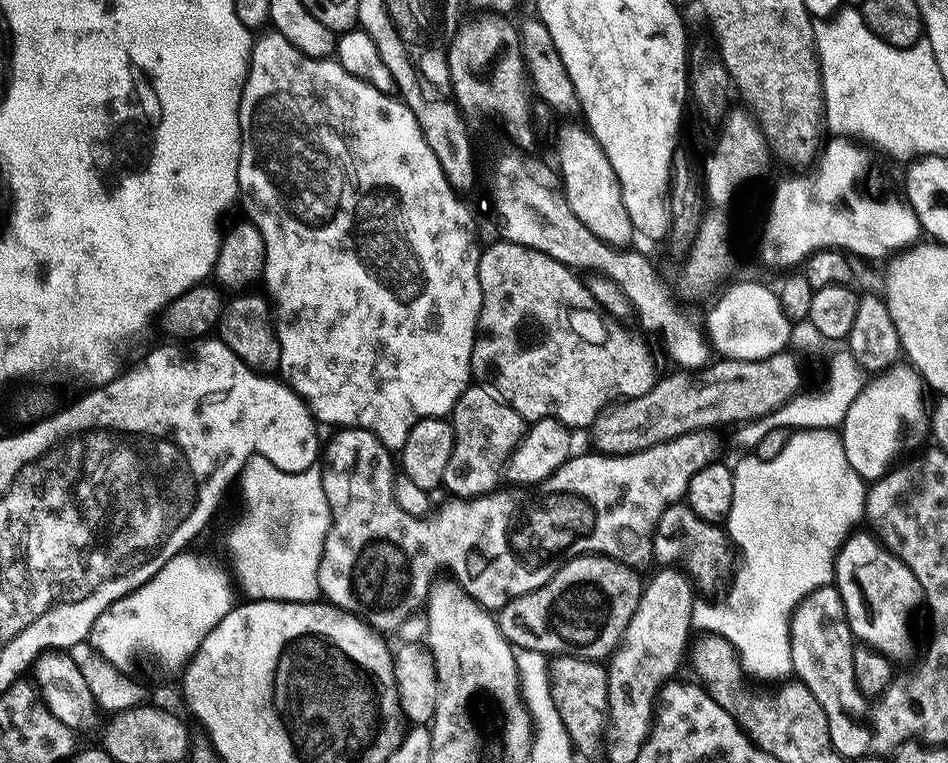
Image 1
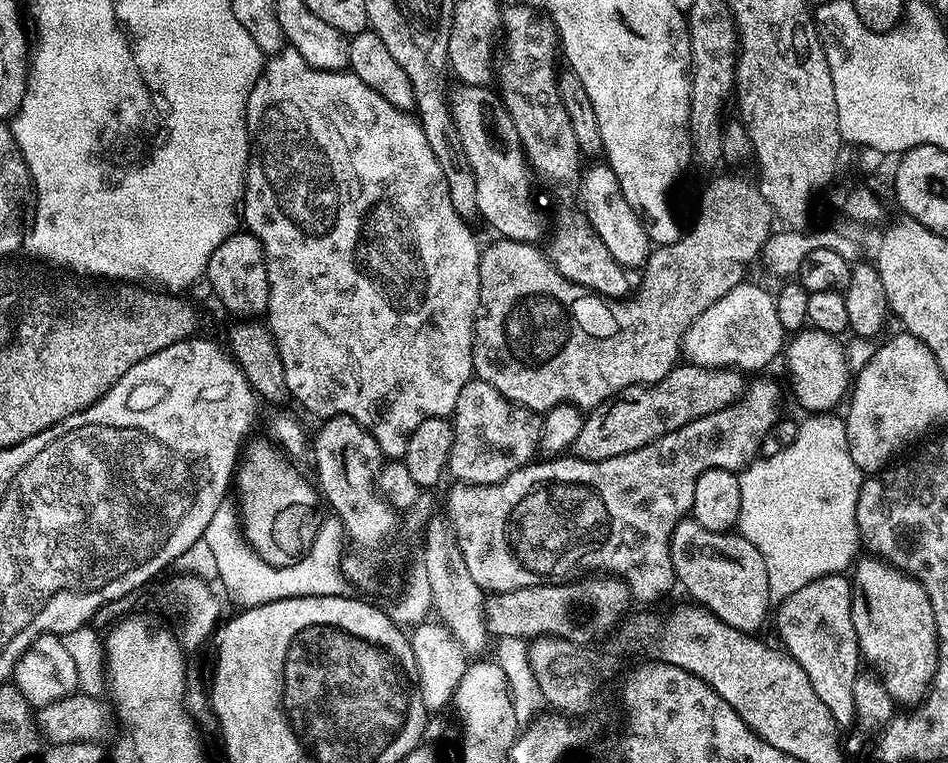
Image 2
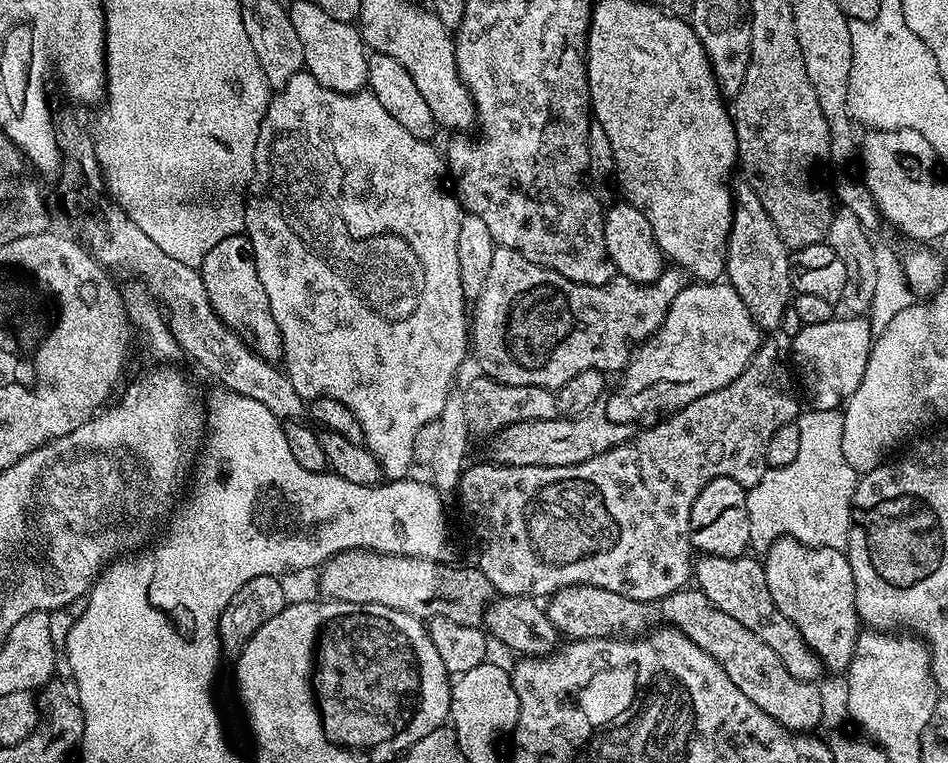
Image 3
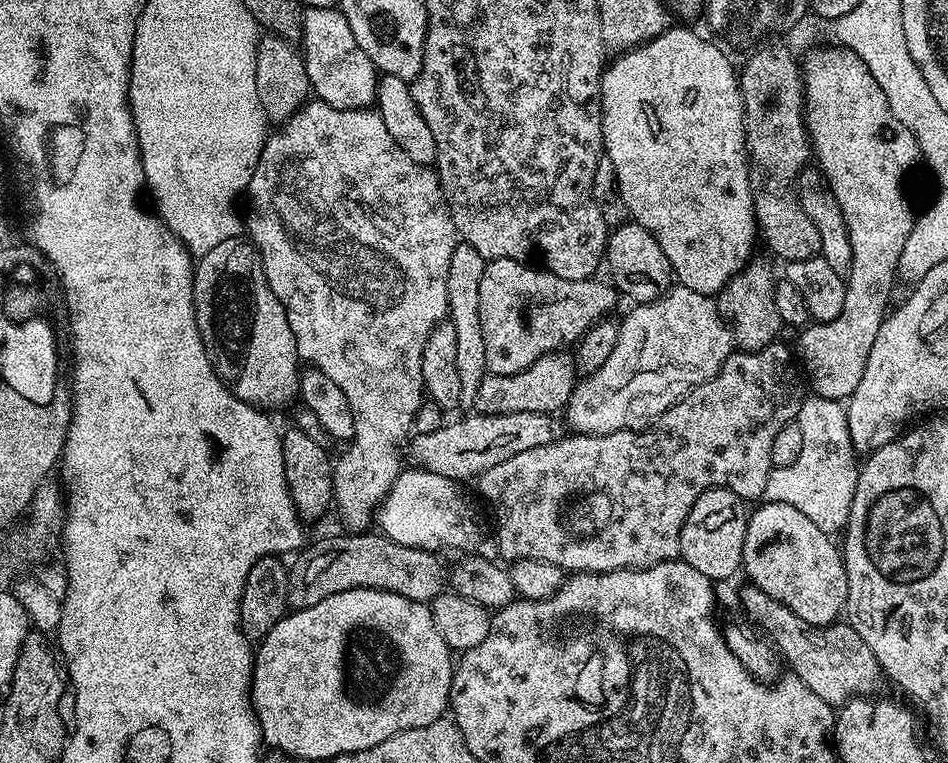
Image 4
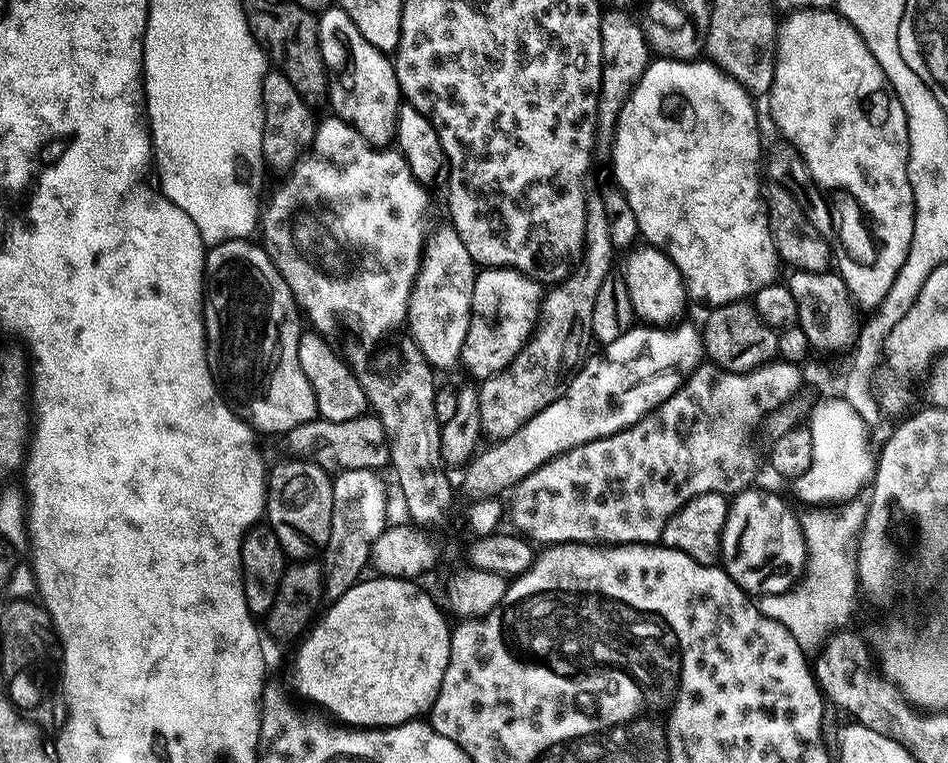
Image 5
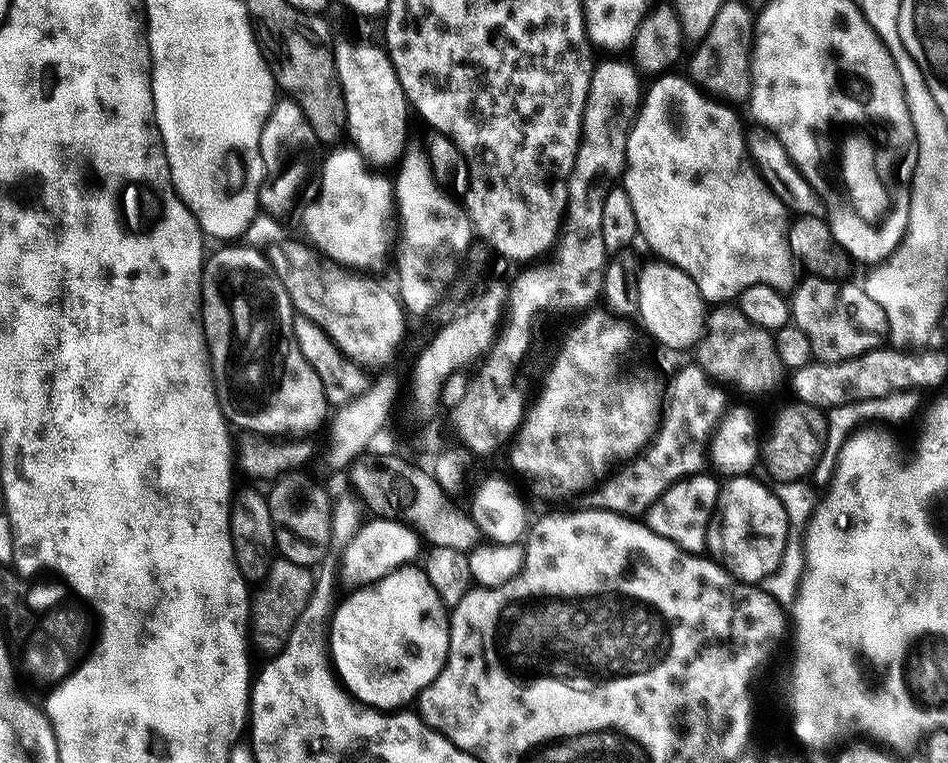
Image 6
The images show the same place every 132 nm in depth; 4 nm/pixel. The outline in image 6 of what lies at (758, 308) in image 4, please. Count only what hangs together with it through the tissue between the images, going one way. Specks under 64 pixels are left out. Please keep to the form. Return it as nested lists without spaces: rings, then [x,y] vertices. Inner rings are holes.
[[[716,306],[707,313],[704,334],[695,345],[695,352],[695,363],[711,380],[729,389],[737,388],[748,396],[764,396],[786,380],[786,370],[782,358],[778,358],[773,333],[762,330],[762,326],[754,326],[754,322],[735,306]]]

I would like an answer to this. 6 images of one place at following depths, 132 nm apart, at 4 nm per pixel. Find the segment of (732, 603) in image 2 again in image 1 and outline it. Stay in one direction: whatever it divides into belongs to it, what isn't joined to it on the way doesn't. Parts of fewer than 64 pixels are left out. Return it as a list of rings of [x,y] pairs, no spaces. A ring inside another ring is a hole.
[[[684,502],[672,504],[664,511],[658,518],[656,532],[652,535],[652,556],[657,560],[657,565],[672,566],[677,563],[679,556],[684,556],[688,563],[687,571],[694,577],[697,585],[715,582],[716,571],[719,570],[720,563],[727,558],[728,552],[730,553],[730,541],[727,531],[698,518],[698,514],[694,514],[694,510]]]

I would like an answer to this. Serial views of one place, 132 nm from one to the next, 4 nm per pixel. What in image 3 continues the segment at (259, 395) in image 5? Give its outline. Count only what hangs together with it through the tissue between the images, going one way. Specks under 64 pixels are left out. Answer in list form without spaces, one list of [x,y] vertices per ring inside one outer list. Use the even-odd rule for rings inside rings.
[[[247,235],[231,236],[218,242],[218,246],[206,254],[199,271],[202,283],[206,286],[206,294],[209,295],[210,306],[221,322],[232,328],[254,355],[269,362],[279,361],[284,354],[282,334],[278,330],[278,322],[274,322],[270,298],[266,298],[266,290],[262,290],[252,254],[252,242]]]

